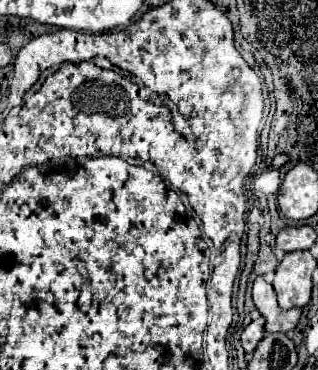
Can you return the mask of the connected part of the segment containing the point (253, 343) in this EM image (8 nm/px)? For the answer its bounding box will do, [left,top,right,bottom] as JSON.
[240,316,264,352]

